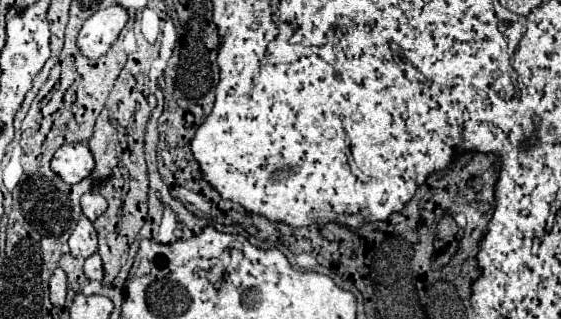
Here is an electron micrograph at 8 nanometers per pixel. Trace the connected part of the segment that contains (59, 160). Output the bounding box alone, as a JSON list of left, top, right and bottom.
[51,143,95,183]

